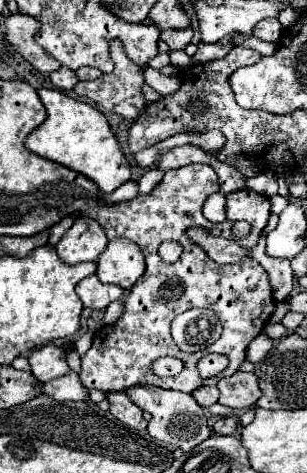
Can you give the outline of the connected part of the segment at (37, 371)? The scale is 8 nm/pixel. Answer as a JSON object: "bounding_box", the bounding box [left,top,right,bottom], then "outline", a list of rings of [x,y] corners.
{"bounding_box":[28,345,70,383],"outline":[[[44,345],[44,347],[40,347],[38,351],[34,351],[28,357],[28,361],[30,361],[34,377],[38,381],[42,381],[42,383],[58,379],[58,377],[64,377],[70,371],[64,349],[60,349],[56,345]]]}

